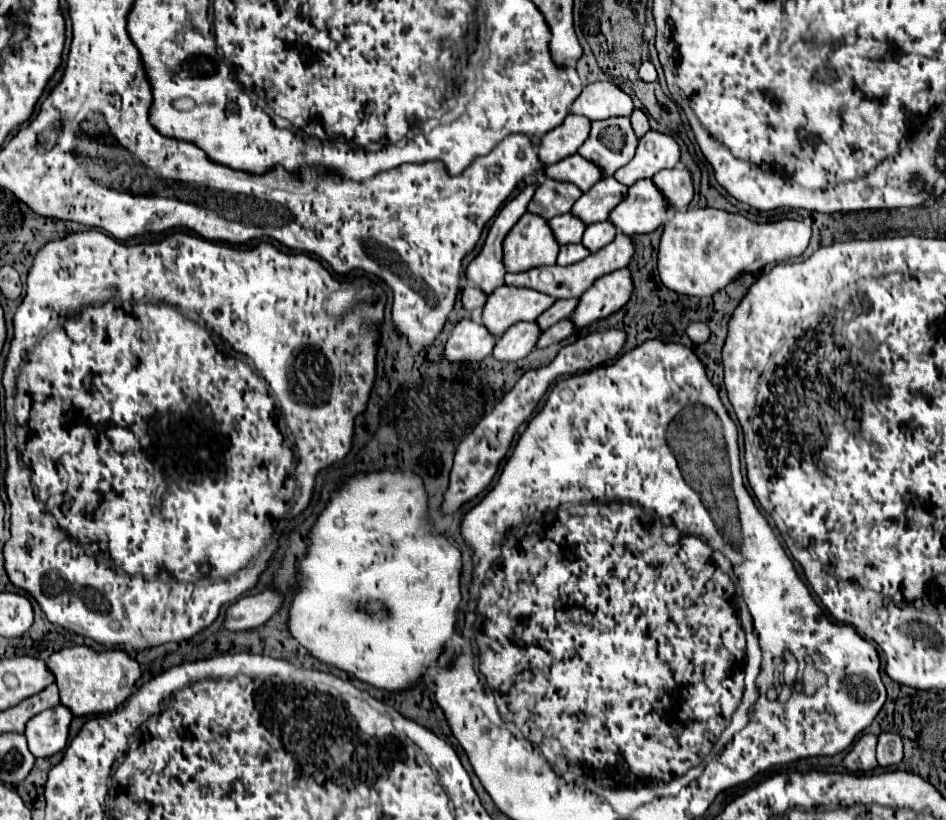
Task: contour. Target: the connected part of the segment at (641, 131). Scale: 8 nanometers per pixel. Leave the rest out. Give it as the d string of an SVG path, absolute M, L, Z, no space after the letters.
M634 110L634 112L630 114L630 122L632 122L632 130L634 130L634 134L636 134L638 138L642 138L642 136L650 130L650 126L648 126L648 116L646 116L642 110Z

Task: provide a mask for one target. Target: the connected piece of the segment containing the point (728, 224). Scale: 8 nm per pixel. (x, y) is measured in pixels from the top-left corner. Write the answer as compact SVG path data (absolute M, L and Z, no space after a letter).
M712 208L678 210L664 224L658 246L658 272L668 290L686 296L712 296L740 274L758 272L768 264L802 256L810 242L810 224L780 220L756 224L738 214Z

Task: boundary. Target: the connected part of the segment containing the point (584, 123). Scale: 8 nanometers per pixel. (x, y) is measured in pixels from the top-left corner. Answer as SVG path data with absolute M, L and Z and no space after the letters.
M566 116L558 128L542 136L538 150L540 164L550 166L566 156L576 154L576 150L586 142L586 132L590 132L590 120L584 116Z

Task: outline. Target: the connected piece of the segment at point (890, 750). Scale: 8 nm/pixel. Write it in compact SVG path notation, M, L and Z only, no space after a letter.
M894 732L878 736L878 764L882 768L896 766L902 760L902 740Z

